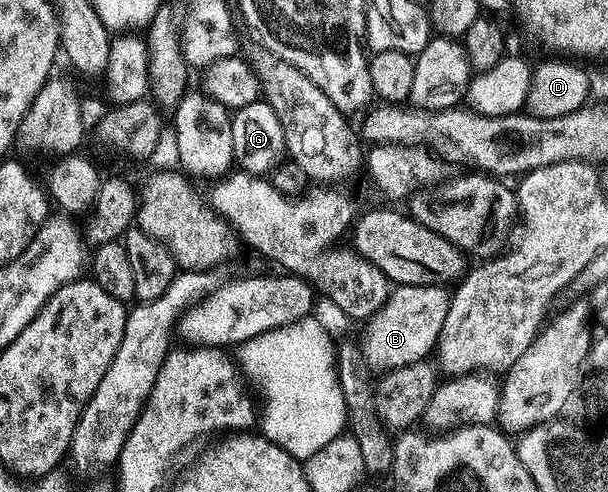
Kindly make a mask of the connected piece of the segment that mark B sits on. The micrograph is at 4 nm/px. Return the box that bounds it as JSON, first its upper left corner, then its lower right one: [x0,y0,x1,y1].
[363,283,445,370]

